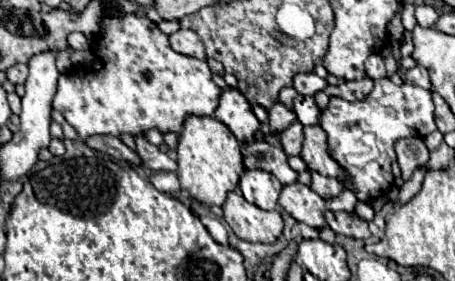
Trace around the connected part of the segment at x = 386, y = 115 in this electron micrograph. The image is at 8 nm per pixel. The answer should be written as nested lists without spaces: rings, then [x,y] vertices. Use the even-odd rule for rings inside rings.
[[[388,77],[374,81],[374,89],[362,101],[348,103],[344,99],[330,99],[320,115],[320,125],[328,133],[328,151],[342,165],[350,181],[342,181],[352,189],[360,201],[374,201],[386,195],[394,183],[390,165],[396,159],[394,143],[404,137],[420,137],[436,131],[432,91],[410,83],[394,85]]]

